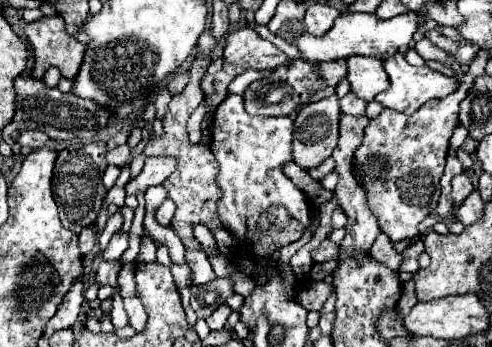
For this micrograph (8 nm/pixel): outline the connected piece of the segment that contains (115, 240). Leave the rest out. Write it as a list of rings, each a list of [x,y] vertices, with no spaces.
[[[114,233],[114,237],[110,239],[110,243],[108,243],[108,247],[104,249],[104,259],[106,261],[116,261],[116,259],[120,259],[120,255],[124,253],[128,249],[128,237],[124,235],[124,233]]]

